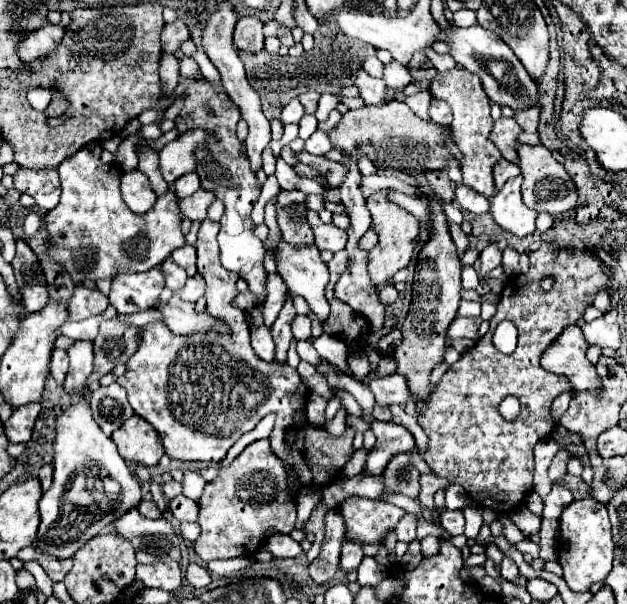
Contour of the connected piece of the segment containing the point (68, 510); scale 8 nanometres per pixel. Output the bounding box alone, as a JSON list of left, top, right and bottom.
[35,397,141,559]

